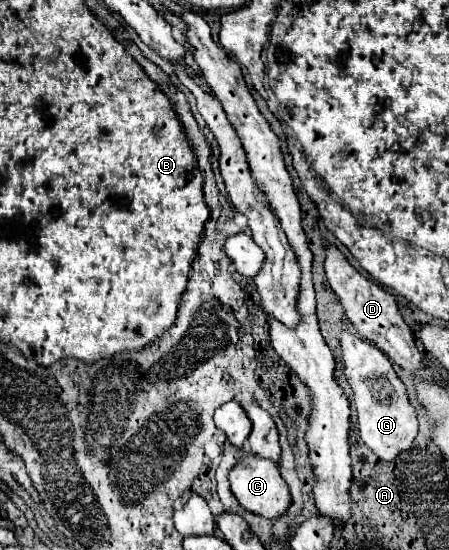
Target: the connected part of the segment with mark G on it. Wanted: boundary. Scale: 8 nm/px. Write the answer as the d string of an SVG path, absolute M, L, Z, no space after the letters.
M349 330L339 332L339 342L343 350L343 364L347 382L353 388L353 402L357 408L357 422L361 440L385 462L397 458L399 452L411 448L417 436L417 412L409 406L405 384L397 378L389 358L377 350L371 342L349 334Z

